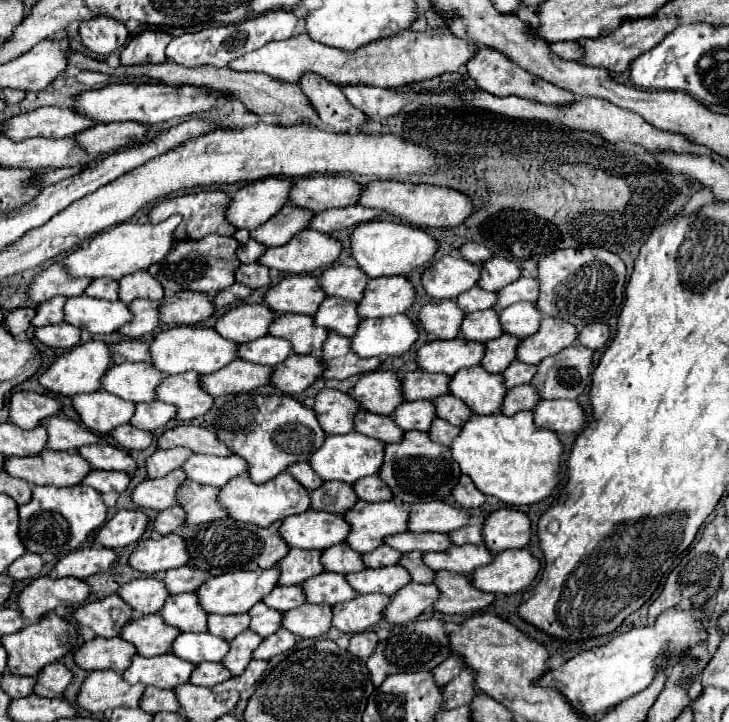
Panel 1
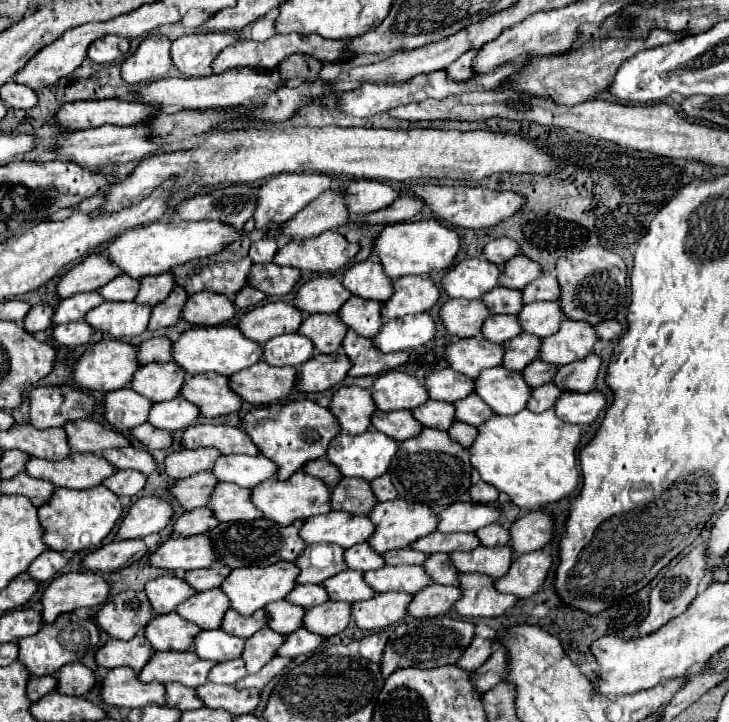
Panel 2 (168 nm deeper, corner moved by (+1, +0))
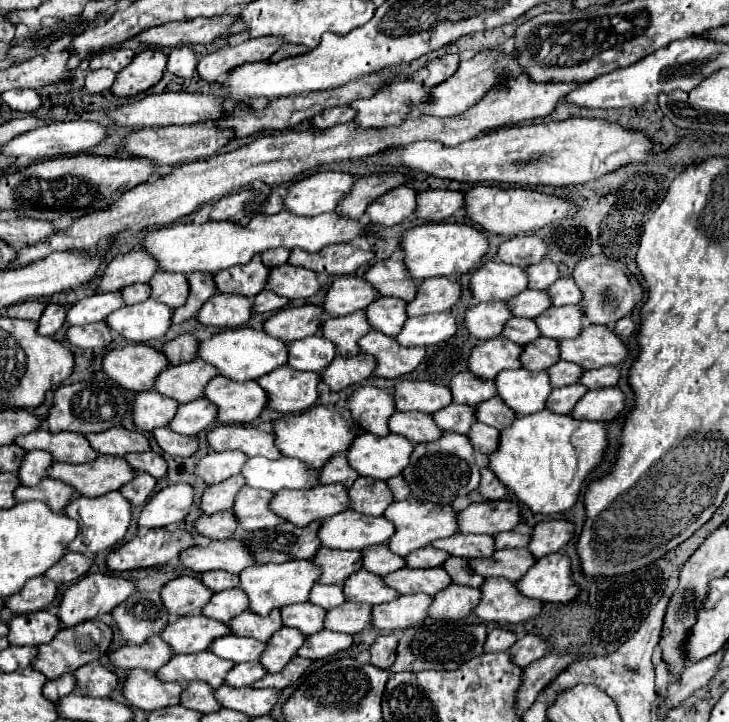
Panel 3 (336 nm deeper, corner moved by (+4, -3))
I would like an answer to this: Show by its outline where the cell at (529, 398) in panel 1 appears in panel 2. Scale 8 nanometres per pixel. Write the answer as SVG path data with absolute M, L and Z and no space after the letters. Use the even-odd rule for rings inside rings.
M553 382L543 384L543 386L539 386L539 388L533 390L527 408L529 408L531 412L545 412L545 410L551 410L561 394L563 394L563 388L557 388Z

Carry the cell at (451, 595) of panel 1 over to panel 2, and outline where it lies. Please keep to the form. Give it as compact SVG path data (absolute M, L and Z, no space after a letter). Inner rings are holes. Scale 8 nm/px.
M461 574L461 600L455 610L467 618L497 618L515 608L517 596L501 594L495 588L495 580L485 574Z

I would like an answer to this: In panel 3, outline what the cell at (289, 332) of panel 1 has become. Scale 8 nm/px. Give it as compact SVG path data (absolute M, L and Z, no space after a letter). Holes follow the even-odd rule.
M354 311L346 317L330 317L322 321L320 333L324 339L336 345L336 353L342 357L358 355L358 339L370 331L364 311Z

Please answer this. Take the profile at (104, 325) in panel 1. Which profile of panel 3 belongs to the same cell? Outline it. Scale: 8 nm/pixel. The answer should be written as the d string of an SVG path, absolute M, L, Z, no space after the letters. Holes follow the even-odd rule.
M146 299L136 305L124 305L106 317L112 331L120 333L124 339L142 343L148 339L162 337L170 327L172 309L160 301Z

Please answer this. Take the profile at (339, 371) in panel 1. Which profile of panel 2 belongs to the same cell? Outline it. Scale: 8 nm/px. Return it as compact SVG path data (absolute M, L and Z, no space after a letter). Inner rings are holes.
M353 330L347 332L343 340L343 350L353 362L349 376L379 376L383 372L403 366L409 360L407 352L385 354L379 348L373 348L371 338L357 336Z

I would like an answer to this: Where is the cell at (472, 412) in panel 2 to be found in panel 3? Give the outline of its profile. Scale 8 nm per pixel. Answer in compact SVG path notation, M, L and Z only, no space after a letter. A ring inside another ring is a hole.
M496 397L486 399L484 403L478 403L474 407L474 415L476 415L476 421L486 423L490 427L496 427L500 431L516 419L516 415L508 407L502 407L502 403L498 403Z

